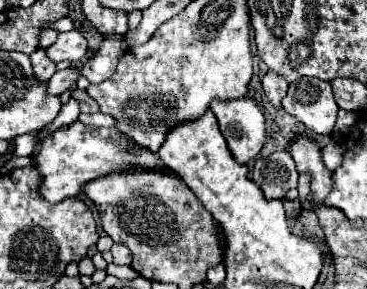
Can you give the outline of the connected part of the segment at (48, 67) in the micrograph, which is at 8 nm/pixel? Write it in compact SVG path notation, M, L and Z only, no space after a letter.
M42 48L30 54L30 62L32 62L34 78L42 78L42 82L48 82L48 78L56 72L56 64L48 60L46 50L42 50Z

